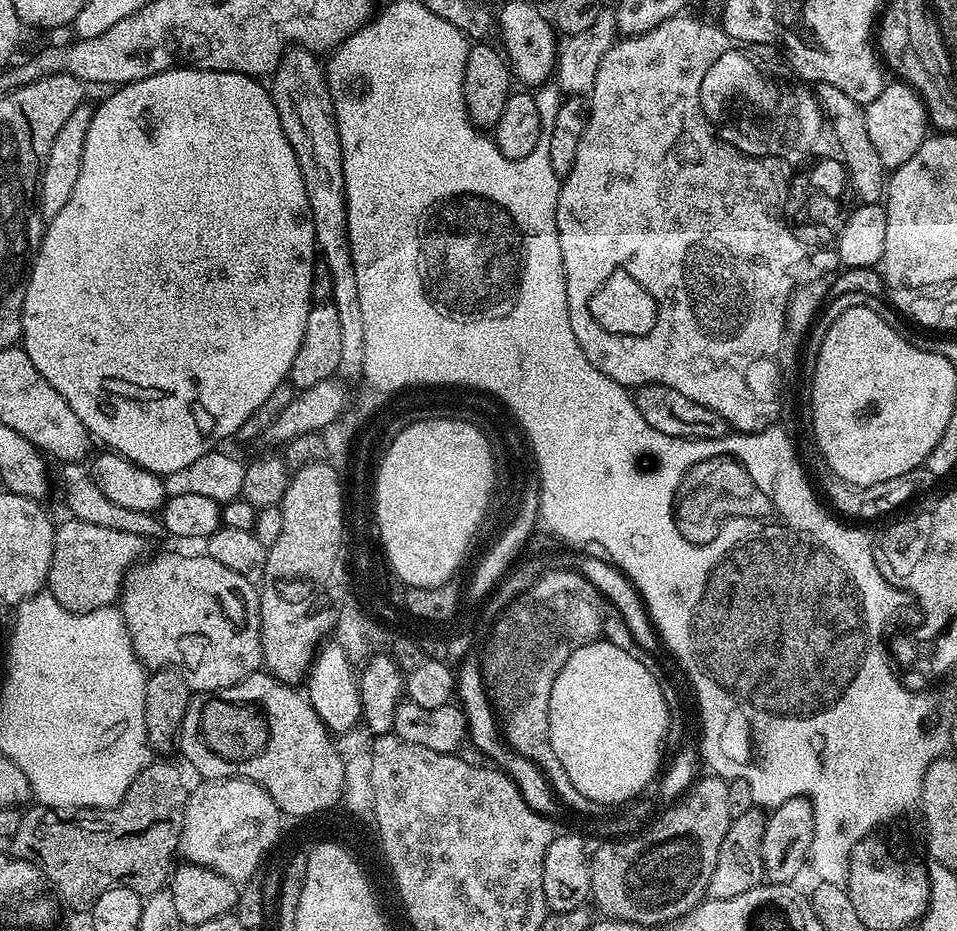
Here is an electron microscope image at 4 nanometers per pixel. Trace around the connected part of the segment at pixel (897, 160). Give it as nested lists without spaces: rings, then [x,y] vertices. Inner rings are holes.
[[[903,82],[885,83],[882,94],[864,108],[864,117],[866,134],[870,134],[870,143],[878,158],[882,158],[885,170],[895,170],[902,166],[902,162],[910,162],[910,158],[914,158],[914,150],[922,146],[930,132],[928,111],[924,109],[920,95]]]

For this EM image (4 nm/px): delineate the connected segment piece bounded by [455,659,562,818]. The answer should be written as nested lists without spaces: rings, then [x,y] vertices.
[[[473,659],[467,660],[467,663],[464,664],[463,675],[456,677],[455,695],[458,697],[459,707],[464,709],[464,717],[468,723],[468,740],[482,750],[489,765],[499,768],[501,772],[505,772],[511,778],[514,786],[518,786],[518,794],[522,794],[522,799],[526,801],[526,806],[530,806],[530,810],[549,818],[556,818],[556,815],[562,812],[562,805],[556,799],[546,774],[542,774],[542,770],[538,770],[538,766],[534,766],[534,762],[530,762],[530,758],[522,758],[522,754],[518,754],[518,750],[511,748],[504,735],[500,733],[496,715],[492,713],[492,707],[488,701],[484,679],[477,675]]]

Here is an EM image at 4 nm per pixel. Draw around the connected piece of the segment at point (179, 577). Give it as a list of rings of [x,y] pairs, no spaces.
[[[207,554],[150,556],[129,568],[118,601],[134,654],[145,669],[174,668],[193,693],[222,690],[261,671],[257,585]]]

